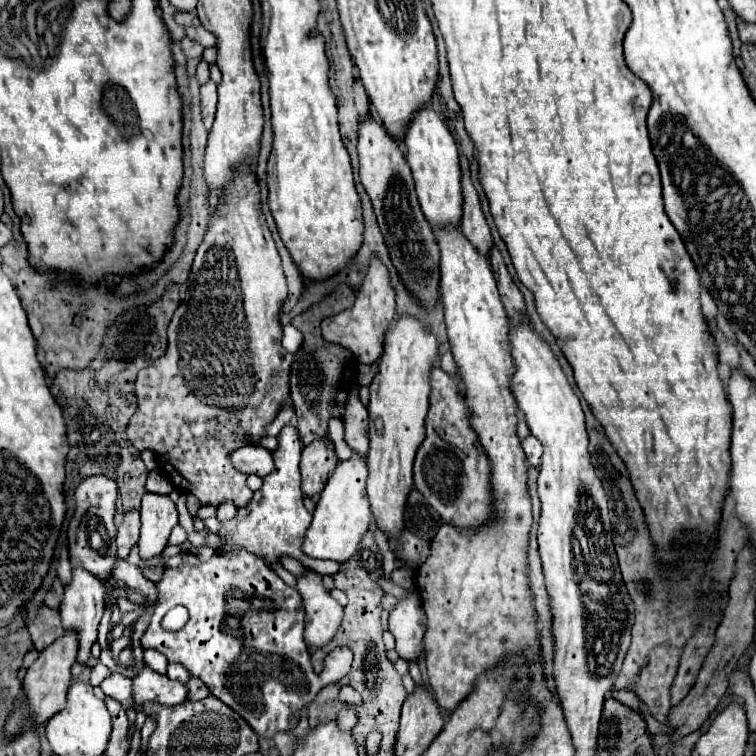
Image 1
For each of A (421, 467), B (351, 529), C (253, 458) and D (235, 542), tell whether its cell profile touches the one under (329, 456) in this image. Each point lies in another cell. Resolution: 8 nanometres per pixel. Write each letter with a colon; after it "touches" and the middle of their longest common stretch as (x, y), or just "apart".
A: apart
B: touches (327, 480)
C: apart
D: touches (299, 472)

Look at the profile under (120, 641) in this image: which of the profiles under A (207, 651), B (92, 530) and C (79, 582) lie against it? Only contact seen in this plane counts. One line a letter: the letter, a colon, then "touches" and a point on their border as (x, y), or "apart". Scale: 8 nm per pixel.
A: touches (150, 618)
B: touches (112, 570)
C: touches (103, 611)

